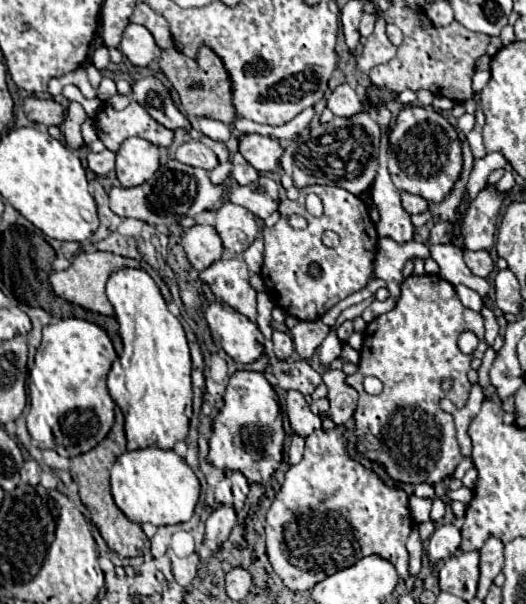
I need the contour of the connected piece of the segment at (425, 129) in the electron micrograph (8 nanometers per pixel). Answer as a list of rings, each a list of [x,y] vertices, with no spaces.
[[[405,107],[389,135],[389,173],[397,189],[419,195],[429,203],[443,201],[461,175],[461,141],[451,123],[433,109]]]

